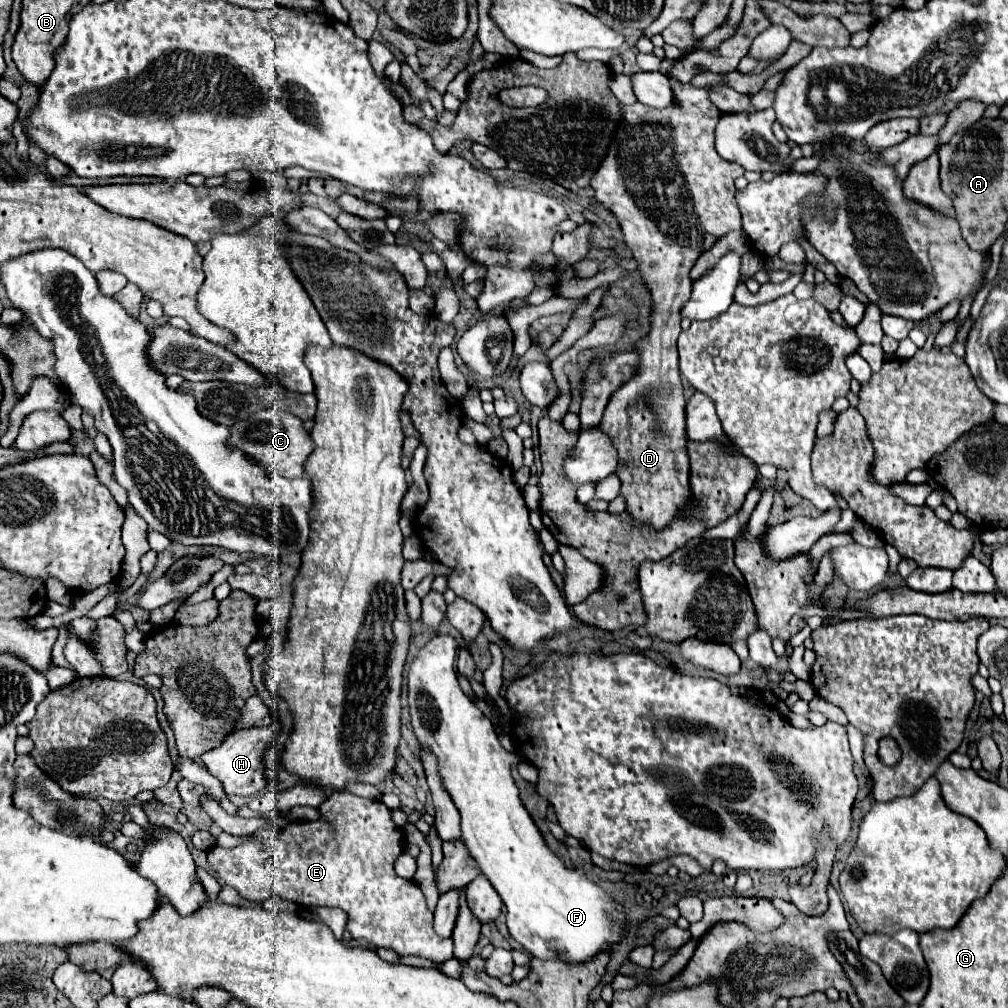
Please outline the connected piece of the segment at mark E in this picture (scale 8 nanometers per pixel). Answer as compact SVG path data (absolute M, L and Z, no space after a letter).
M332 793L318 807L320 819L286 823L282 827L270 823L264 829L248 835L242 845L232 849L214 847L208 851L210 865L248 901L264 901L278 895L298 905L340 907L348 915L346 929L354 939L372 941L376 947L386 947L398 955L420 955L438 963L452 959L452 941L436 935L432 913L426 907L426 897L416 881L402 879L394 873L394 861L404 851L404 833L392 821L392 811L382 801L364 799L352 793Z

